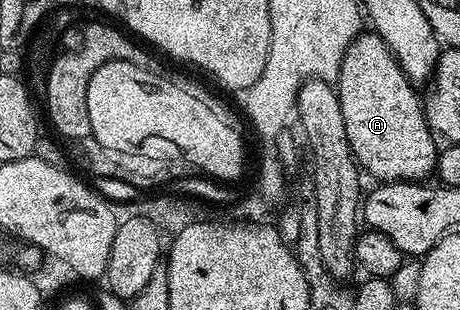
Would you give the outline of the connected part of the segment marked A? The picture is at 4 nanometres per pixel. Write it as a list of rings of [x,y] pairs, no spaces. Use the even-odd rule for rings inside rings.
[[[371,30],[361,31],[358,37],[350,42],[349,49],[346,50],[345,57],[342,58],[340,75],[336,77],[334,81],[334,89],[336,95],[339,96],[341,104],[342,118],[345,119],[346,136],[349,138],[349,144],[352,147],[352,152],[356,158],[357,164],[363,169],[365,173],[367,171],[373,176],[373,181],[376,182],[424,182],[431,177],[436,171],[436,157],[438,155],[437,137],[434,135],[431,128],[428,127],[428,120],[424,117],[424,105],[421,97],[416,97],[417,89],[406,78],[406,74],[402,70],[402,66],[398,66],[398,62],[394,58],[394,54],[386,46],[386,42],[380,36],[377,36],[375,32]]]

